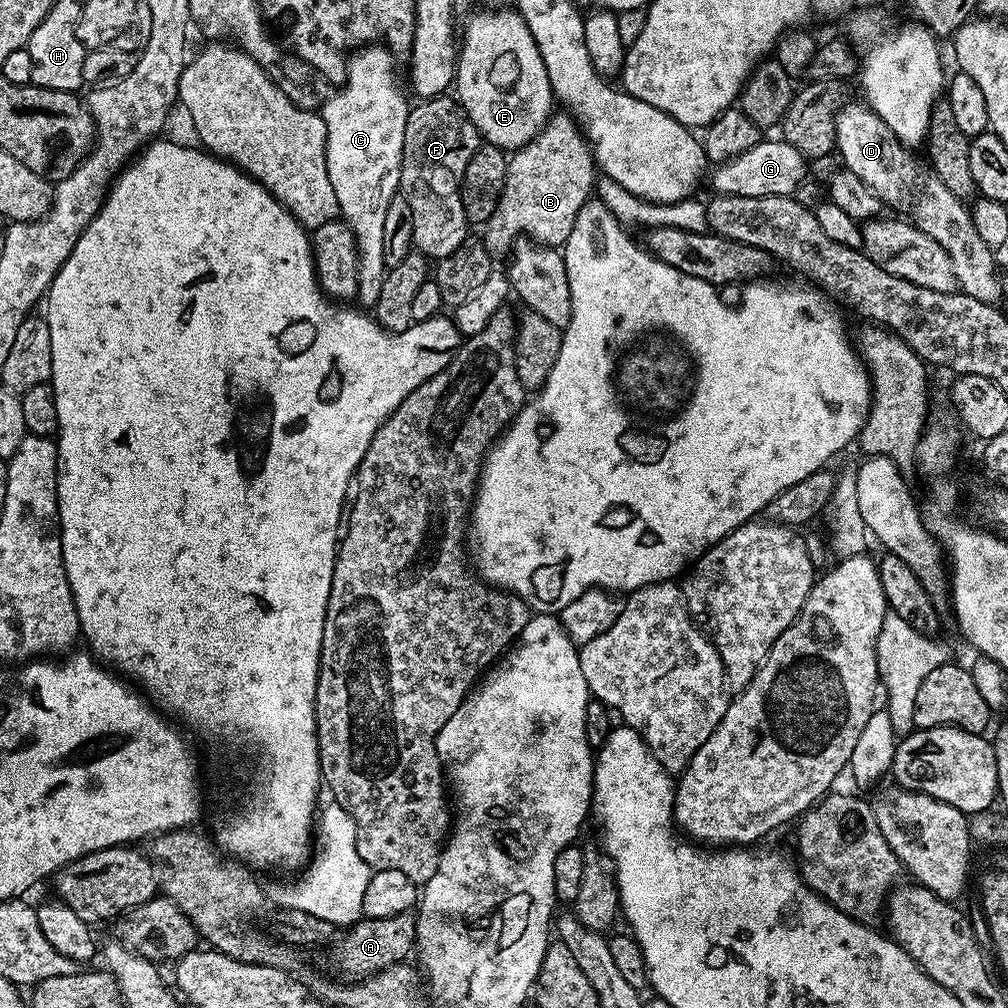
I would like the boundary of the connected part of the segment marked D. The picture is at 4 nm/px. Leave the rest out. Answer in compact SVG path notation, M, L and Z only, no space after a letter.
M857 102L839 109L836 114L836 147L844 159L843 167L852 171L880 196L885 205L908 204L912 211L911 223L918 230L930 234L942 250L950 256L950 263L954 266L954 278L959 291L970 298L978 298L978 302L996 304L1000 296L1000 276L996 273L994 250L982 240L972 214L965 201L959 200L933 174L924 177L920 173L920 164L911 156L909 149L896 139L867 104Z

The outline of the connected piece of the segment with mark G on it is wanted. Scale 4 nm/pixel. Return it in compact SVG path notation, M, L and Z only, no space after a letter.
M764 138L758 146L746 150L746 154L715 165L710 172L711 191L722 196L790 196L804 180L804 164L805 157L783 138Z

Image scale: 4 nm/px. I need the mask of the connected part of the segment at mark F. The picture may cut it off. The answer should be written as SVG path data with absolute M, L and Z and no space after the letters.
M451 95L434 96L413 103L406 118L406 134L402 146L400 192L410 202L414 214L412 246L415 251L439 262L458 250L470 236L470 225L462 210L460 183L466 174L466 162L480 149L480 131L470 122L460 101Z

